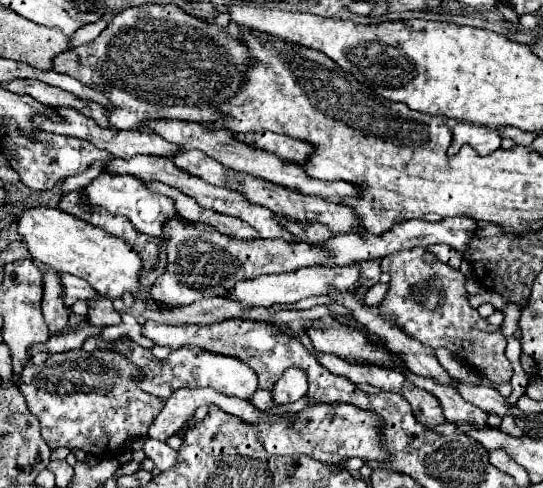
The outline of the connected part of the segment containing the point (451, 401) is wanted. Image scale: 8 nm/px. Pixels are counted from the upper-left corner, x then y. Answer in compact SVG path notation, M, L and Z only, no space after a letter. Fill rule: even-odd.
M399 369L415 387L419 389L427 389L429 393L433 393L437 397L437 401L441 403L441 409L447 417L447 421L451 423L465 423L465 421L471 421L471 425L477 425L477 427L487 427L487 413L485 411L479 411L479 407L467 403L461 395L455 395L455 389L453 387L447 387L447 385L439 385L431 379L421 379L417 375L411 375L407 373L405 369Z

